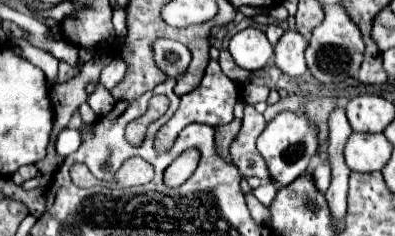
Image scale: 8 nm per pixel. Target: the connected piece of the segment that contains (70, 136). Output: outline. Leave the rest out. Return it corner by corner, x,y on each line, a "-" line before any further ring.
64,129
55,141
57,153
63,157
75,152
81,146
81,132
74,129

